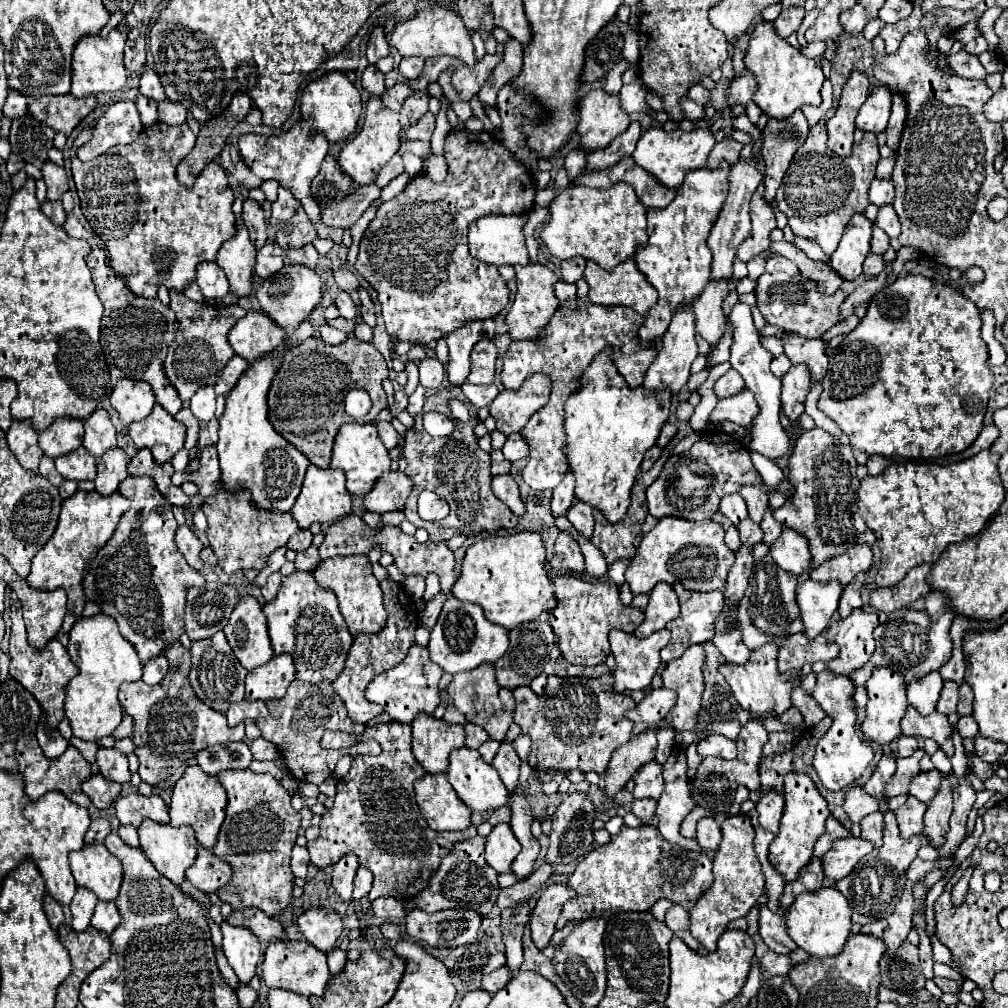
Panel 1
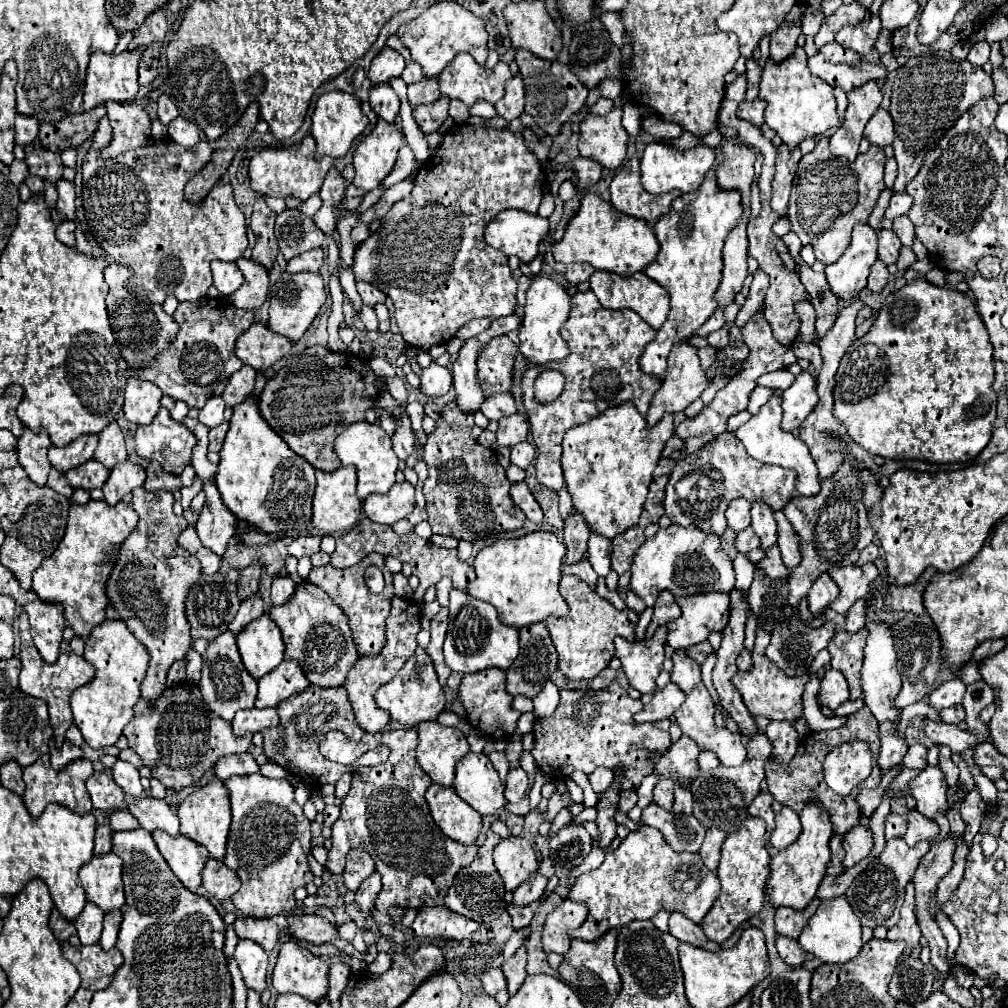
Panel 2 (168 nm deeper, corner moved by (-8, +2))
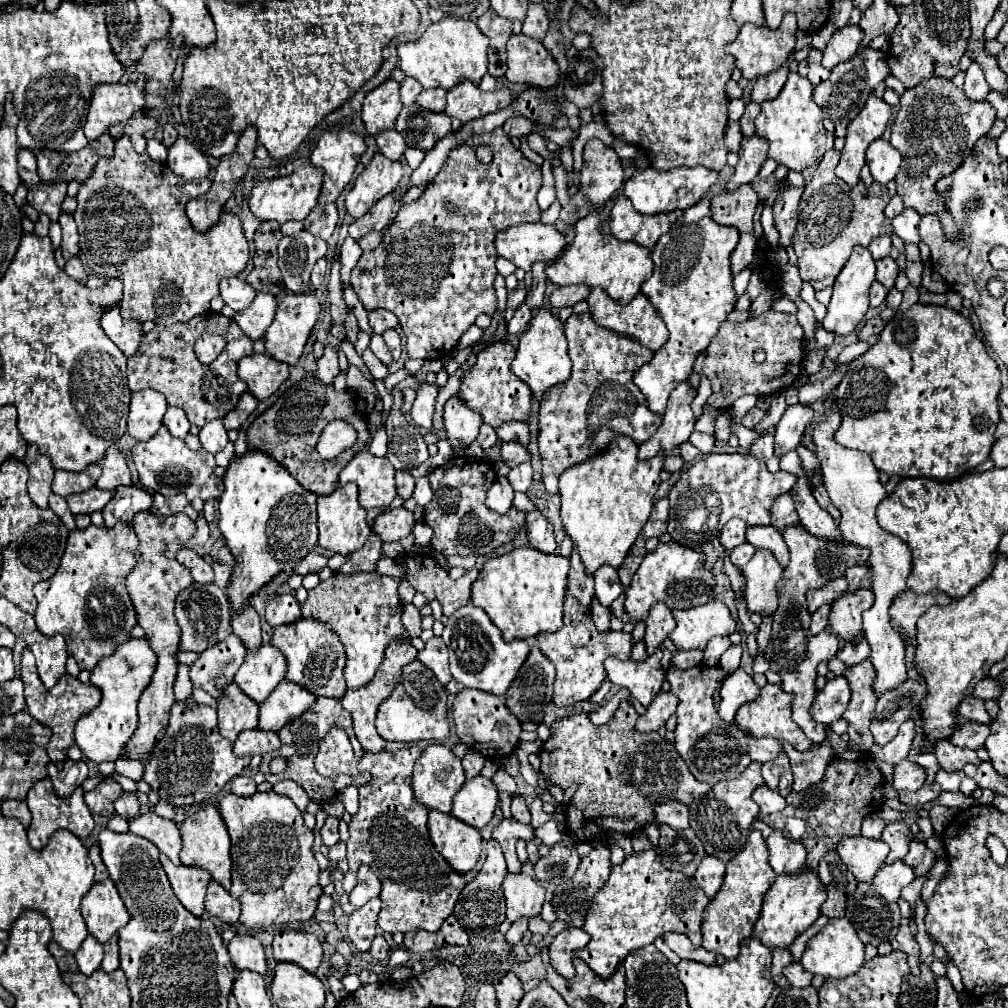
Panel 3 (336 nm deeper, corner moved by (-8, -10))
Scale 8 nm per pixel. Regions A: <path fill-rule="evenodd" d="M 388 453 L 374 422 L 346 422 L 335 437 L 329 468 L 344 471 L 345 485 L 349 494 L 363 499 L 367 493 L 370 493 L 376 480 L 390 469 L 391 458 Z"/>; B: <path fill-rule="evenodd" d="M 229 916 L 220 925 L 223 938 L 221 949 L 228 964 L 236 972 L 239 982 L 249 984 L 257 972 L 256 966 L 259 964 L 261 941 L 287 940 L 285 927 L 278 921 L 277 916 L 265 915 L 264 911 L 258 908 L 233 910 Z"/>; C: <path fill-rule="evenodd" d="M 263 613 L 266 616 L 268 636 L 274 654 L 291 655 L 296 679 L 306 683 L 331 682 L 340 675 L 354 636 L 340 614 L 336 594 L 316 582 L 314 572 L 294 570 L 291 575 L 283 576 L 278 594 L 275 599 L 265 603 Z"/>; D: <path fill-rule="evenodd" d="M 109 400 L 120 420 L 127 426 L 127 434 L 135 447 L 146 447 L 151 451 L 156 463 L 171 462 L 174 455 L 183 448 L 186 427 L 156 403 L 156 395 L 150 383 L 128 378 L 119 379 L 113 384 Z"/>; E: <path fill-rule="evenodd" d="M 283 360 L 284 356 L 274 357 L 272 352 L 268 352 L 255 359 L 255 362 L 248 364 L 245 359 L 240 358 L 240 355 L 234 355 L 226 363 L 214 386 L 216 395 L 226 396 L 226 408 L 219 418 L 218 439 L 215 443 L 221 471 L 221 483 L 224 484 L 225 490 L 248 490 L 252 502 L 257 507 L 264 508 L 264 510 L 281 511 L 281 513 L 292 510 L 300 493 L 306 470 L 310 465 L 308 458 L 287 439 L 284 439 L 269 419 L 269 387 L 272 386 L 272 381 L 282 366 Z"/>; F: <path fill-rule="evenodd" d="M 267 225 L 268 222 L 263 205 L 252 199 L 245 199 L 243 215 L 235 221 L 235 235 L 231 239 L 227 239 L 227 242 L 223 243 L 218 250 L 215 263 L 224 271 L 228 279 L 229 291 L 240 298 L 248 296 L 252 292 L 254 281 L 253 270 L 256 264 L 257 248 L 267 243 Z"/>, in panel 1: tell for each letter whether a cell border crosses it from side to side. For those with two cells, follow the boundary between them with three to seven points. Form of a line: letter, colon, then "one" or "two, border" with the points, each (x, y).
A: one
B: two, border (225, 920), (233, 925), (245, 926), (260, 941)
C: one
D: two, border (156, 403), (145, 417), (131, 422), (127, 426)
E: two, border (249, 364), (238, 380), (226, 396)
F: two, border (243, 215), (248, 238), (257, 247)

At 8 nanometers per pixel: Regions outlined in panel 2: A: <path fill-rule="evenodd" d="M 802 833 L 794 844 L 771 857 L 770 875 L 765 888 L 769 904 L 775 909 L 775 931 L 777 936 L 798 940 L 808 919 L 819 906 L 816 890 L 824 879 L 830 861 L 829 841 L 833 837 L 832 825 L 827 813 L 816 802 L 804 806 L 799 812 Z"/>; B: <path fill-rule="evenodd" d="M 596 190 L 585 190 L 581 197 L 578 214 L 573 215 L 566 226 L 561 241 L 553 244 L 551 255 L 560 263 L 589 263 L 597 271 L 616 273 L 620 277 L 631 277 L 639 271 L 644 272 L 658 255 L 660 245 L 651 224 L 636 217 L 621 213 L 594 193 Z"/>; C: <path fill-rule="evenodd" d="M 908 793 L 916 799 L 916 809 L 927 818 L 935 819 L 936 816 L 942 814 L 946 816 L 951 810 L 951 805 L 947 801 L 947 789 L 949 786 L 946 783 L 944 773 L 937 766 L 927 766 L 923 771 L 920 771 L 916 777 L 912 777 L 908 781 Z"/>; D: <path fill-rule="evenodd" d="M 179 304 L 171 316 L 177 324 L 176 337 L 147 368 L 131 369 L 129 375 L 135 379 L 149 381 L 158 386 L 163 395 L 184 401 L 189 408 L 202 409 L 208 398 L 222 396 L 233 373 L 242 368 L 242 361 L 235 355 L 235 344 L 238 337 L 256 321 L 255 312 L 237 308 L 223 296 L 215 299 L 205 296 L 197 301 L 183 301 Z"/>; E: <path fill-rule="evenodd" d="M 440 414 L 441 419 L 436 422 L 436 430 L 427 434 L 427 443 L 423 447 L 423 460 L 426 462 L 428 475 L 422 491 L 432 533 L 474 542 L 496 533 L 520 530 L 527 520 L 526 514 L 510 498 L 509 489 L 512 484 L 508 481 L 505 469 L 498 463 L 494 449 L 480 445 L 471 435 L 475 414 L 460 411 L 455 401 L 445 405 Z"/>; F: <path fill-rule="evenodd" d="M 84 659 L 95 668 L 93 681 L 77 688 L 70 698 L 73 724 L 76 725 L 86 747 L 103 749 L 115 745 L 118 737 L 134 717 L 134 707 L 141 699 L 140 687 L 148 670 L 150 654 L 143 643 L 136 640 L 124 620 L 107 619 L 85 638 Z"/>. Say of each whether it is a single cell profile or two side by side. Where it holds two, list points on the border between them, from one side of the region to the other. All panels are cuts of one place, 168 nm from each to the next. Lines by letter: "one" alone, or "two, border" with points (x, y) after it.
A: two, border (815, 898), (802, 910), (796, 910), (788, 906), (781, 906), (775, 910)
B: one
C: one
D: one
E: one
F: one

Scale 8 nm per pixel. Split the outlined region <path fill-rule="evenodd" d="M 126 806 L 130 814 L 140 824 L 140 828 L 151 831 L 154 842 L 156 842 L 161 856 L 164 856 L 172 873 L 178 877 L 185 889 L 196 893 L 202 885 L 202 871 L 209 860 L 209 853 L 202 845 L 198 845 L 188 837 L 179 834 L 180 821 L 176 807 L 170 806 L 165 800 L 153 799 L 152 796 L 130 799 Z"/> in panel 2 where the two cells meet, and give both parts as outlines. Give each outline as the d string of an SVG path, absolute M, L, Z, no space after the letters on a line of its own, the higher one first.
M148 796L130 799L126 806L140 824L140 828L151 832L165 831L171 837L179 834L180 821L176 807L170 806L167 801Z
M161 830L151 834L172 873L185 889L196 893L202 885L202 871L209 860L208 850L182 834L171 837Z

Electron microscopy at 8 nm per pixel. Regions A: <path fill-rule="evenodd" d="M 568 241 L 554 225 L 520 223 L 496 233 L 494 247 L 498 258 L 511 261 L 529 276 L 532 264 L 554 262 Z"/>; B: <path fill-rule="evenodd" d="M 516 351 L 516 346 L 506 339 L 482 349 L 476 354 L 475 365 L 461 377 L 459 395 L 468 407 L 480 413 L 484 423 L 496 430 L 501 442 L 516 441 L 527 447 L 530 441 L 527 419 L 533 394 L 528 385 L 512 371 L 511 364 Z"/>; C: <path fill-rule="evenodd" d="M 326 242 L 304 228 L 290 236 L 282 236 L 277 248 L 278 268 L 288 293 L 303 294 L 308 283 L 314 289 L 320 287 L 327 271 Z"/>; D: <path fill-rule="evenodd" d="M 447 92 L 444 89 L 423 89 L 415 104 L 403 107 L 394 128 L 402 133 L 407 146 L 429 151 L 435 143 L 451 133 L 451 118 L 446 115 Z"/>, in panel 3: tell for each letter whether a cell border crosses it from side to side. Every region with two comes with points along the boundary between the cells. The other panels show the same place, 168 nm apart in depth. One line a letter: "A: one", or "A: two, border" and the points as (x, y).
A: one
B: two, border (526, 422), (514, 419), (505, 420), (496, 429)
C: two, border (324, 258), (321, 257), (312, 266), (309, 282)
D: two, border (415, 104), (428, 110), (444, 112)

